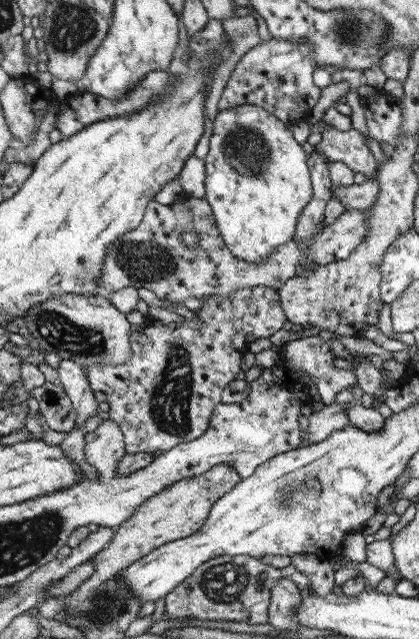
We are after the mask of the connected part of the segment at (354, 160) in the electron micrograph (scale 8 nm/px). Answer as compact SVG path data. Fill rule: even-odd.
M326 126L313 153L326 156L329 162L340 162L354 174L364 175L366 181L377 177L374 157L362 142L360 133L351 128L348 133Z

